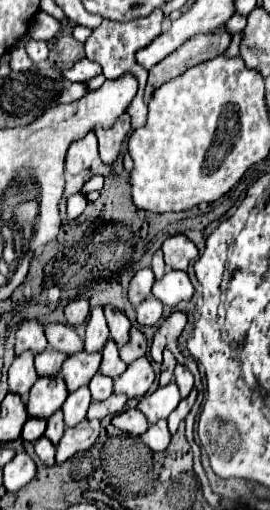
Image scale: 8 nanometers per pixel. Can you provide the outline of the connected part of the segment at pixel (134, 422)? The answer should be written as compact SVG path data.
M128 409L112 419L112 425L130 435L142 435L148 429L148 421L140 409Z

